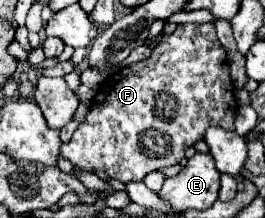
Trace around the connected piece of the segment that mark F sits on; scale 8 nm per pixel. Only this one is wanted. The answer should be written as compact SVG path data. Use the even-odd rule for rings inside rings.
M213 23L177 25L175 33L165 35L149 59L127 65L103 81L99 93L93 99L87 121L73 133L69 143L63 143L61 157L91 173L105 171L111 179L121 183L143 181L149 171L181 163L185 149L201 141L211 125L223 127L223 123L231 123L233 119L233 113L229 111L235 109L235 99L229 97L233 83L225 61L227 55L217 41Z

